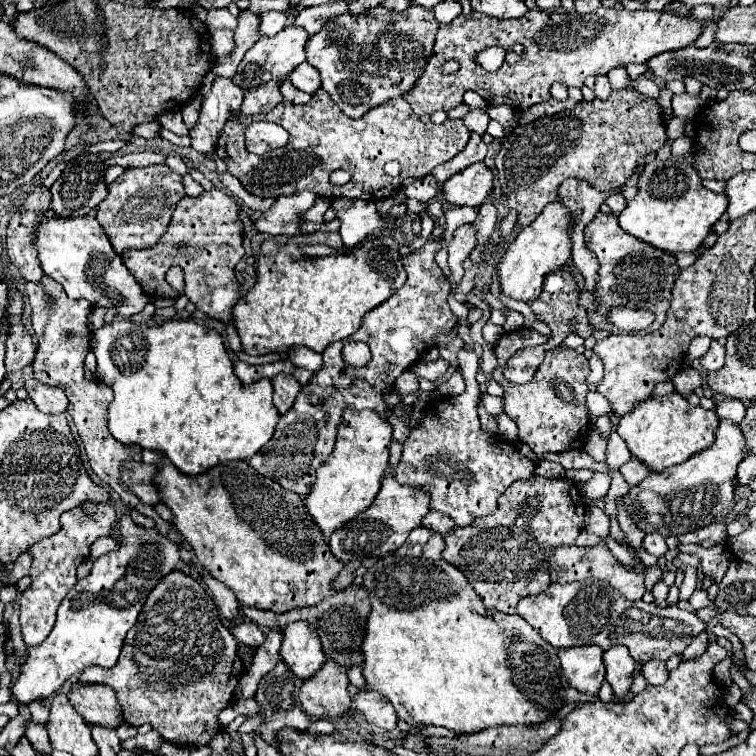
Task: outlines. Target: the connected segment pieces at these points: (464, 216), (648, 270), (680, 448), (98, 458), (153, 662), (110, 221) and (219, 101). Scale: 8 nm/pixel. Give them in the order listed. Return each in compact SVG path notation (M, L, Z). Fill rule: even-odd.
M453 207L445 213L447 217L447 231L443 235L443 247L449 245L451 237L453 237L453 231L459 227L459 225L465 225L465 223L473 223L477 219L477 209L473 207Z
M599 213L585 229L585 243L599 259L599 281L595 287L595 297L599 299L597 309L589 311L587 317L592 327L592 315L603 315L607 321L607 313L611 307L627 307L627 309L649 309L655 313L655 331L665 323L665 313L671 305L671 287L679 275L679 267L673 255L667 255L661 249L655 249L643 241L637 241L633 235L625 233L619 227L615 215Z
M679 393L665 397L649 397L635 411L619 417L617 433L627 443L631 455L645 463L651 471L663 471L671 465L679 465L693 457L695 453L707 449L715 441L715 431L719 417L715 411L705 411L703 407L693 407Z
M45 277L41 283L25 283L25 293L27 293L29 303L33 307L31 321L33 321L33 331L35 331L35 337L37 337L37 353L35 353L35 361L33 361L33 375L35 375L35 379L39 379L43 383L63 387L65 395L69 397L67 413L73 417L73 423L75 423L75 427L77 427L77 431L83 439L83 445L85 445L93 473L103 483L107 483L107 487L117 491L125 505L129 505L131 509L137 509L139 513L155 519L157 533L173 539L173 543L177 543L179 549L181 549L181 559L187 565L193 565L191 553L183 547L183 539L181 539L181 535L177 535L173 525L163 521L155 513L153 507L143 505L121 481L121 469L125 467L125 463L141 461L141 447L127 447L127 445L121 445L117 439L113 439L113 435L109 433L109 427L107 427L107 405L113 399L113 391L105 383L101 383L99 379L87 381L83 377L83 359L89 353L89 333L87 333L85 323L87 323L87 315L93 309L91 303L87 303L85 299L79 299L79 301L69 299L65 295L63 287L49 277ZM69 331L73 333L71 337L67 337Z
M171 571L149 593L137 623L125 637L125 647L121 649L117 665L113 669L89 667L79 675L79 683L109 685L117 693L123 717L129 725L141 727L149 723L165 741L183 747L197 747L207 745L221 731L217 715L233 703L243 671L245 667L237 657L237 641L225 627L221 613L217 611L207 589L197 579L181 571Z
M153 165L145 169L125 169L111 185L109 185L109 195L103 199L103 203L97 207L97 221L101 223L103 231L107 233L113 249L121 255L127 249L145 249L153 247L161 235L167 231L171 223L171 215L179 203L179 199L185 197L183 189L183 177L169 169L167 165Z
M219 77L207 95L207 101L203 99L195 127L189 129L191 147L199 153L215 151L217 139L227 119L233 115L233 111L241 109L241 103L243 103L243 89L233 85L231 79Z

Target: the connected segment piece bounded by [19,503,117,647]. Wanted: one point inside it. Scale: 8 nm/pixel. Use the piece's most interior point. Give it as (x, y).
(55, 559)

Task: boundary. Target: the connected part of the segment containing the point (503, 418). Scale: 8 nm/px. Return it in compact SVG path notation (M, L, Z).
M505 413L497 415L497 423L499 423L499 435L503 435L507 441L511 441L513 445L519 445L519 437L517 437L517 425L513 419L509 419Z

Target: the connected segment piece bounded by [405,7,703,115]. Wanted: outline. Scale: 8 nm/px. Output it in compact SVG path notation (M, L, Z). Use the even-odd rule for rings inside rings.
M601 7L595 13L587 13L587 15L581 15L577 11L547 13L547 11L539 11L539 9L529 9L519 19L497 19L497 17L481 15L477 11L471 11L471 15L467 15L467 17L461 13L457 19L453 19L453 23L439 27L433 55L429 57L427 67L423 69L421 77L415 81L411 91L405 93L405 101L411 105L415 115L431 115L435 111L451 111L451 109L459 107L463 103L465 91L475 91L483 99L487 99L491 105L509 105L517 111L523 111L531 105L549 101L549 97L551 97L549 89L555 81L559 81L567 87L581 89L583 79L589 75L593 75L593 77L607 75L615 67L625 67L629 63L645 63L655 55L683 49L683 47L695 43L695 39L699 37L699 33L703 29L701 25L703 25L701 21L693 21L689 17L669 15L669 13L661 13L661 11L627 11L627 9L617 11L617 9L607 9L607 7ZM489 45L499 45L499 47L507 47L507 49L511 49L513 45L521 45L523 53L509 51L501 69L497 69L495 73L489 73L483 67L475 65L475 61L473 61L475 51L481 51ZM449 59L455 59L461 67L453 75L443 75L441 65Z

